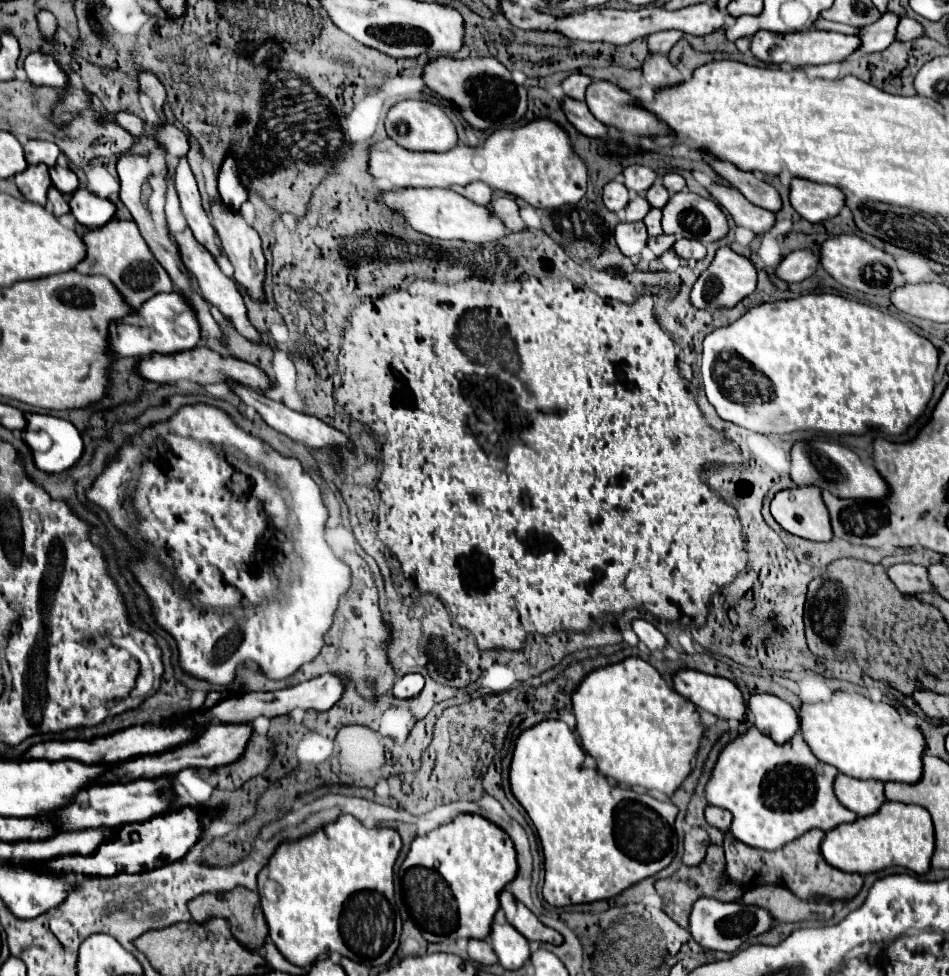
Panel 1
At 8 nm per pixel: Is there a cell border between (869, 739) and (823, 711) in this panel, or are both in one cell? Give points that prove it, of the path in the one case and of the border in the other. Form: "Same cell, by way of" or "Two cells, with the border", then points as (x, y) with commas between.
Same cell, by way of (847, 723)

